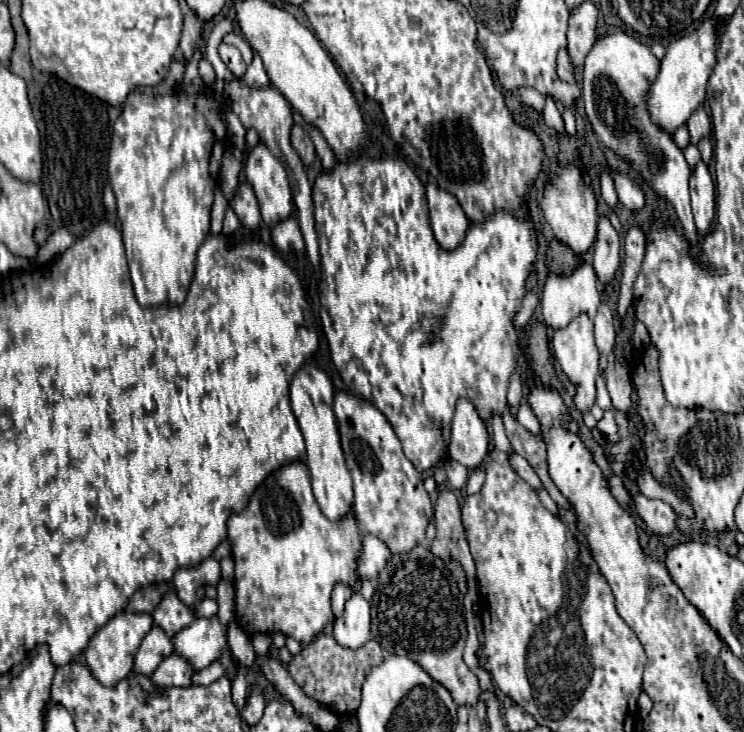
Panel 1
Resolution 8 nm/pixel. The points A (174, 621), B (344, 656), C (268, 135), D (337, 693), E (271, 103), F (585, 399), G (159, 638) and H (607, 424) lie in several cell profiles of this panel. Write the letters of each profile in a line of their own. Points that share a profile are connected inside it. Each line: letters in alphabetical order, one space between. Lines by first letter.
A
B D
C E
F
G
H

